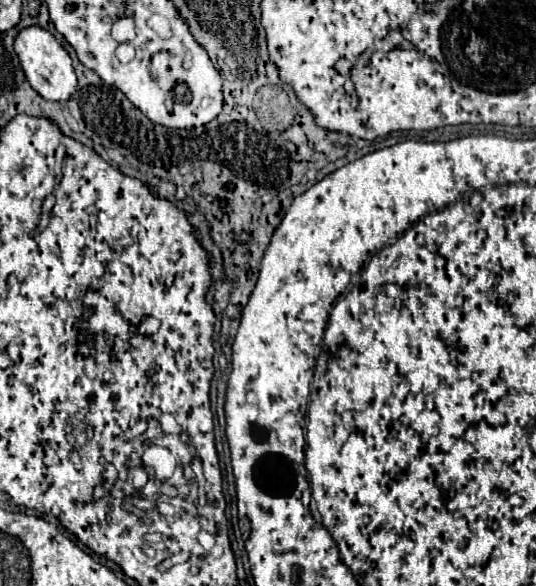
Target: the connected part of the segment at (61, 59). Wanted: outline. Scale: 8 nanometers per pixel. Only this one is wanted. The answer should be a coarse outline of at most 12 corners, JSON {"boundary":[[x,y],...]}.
{"boundary":[[51,32],[15,38],[25,78],[39,96],[67,102],[77,88],[71,58]]}

